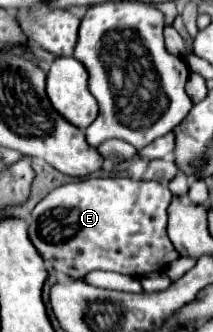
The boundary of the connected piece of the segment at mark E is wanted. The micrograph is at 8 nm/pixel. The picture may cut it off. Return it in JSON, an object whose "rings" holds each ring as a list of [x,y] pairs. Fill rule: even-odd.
{"rings":[[[106,177],[106,179],[84,179],[62,185],[50,191],[32,211],[28,221],[28,237],[40,257],[48,261],[56,271],[68,277],[82,279],[94,269],[116,271],[130,277],[142,277],[152,271],[164,271],[172,261],[178,259],[176,249],[166,233],[168,205],[172,193],[158,181],[136,181],[130,177]]]}

